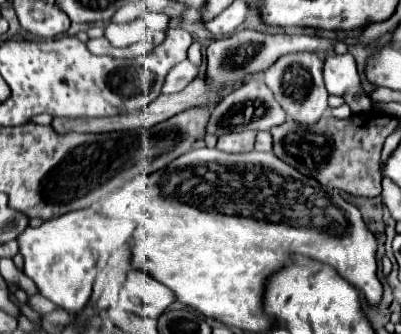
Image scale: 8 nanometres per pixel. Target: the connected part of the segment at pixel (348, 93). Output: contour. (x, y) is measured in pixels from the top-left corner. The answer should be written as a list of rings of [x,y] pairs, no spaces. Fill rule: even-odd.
[[[329,53],[324,62],[323,78],[329,95],[343,97],[353,113],[363,113],[371,109],[371,99],[361,87],[353,55]]]

